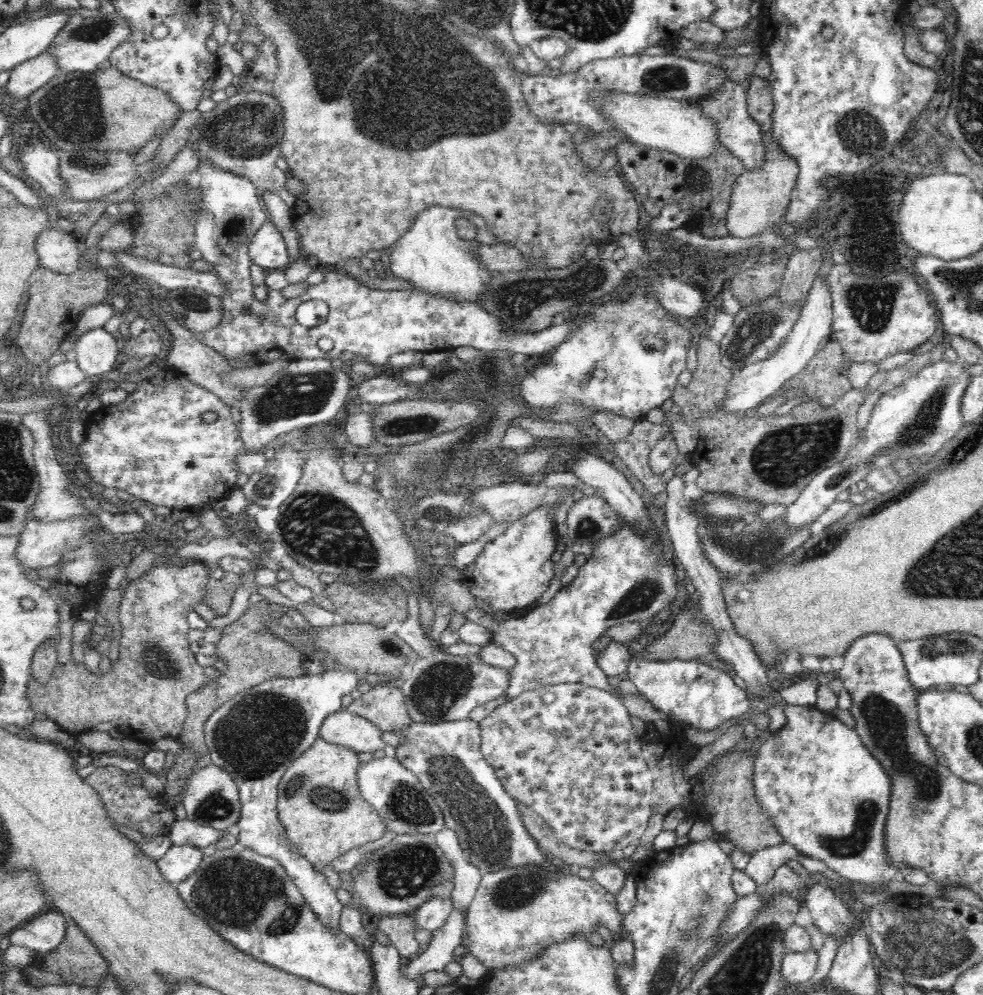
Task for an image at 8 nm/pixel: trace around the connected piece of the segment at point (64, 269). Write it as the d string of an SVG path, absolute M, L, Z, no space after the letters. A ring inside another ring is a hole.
M46 228L36 234L35 239L34 249L38 253L40 267L66 274L72 274L80 268L78 258L82 246L75 241L73 234L59 228Z

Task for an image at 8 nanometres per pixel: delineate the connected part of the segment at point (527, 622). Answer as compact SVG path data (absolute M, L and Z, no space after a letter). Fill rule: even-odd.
M621 523L616 532L598 541L593 553L579 570L576 578L563 586L545 604L536 606L522 614L514 614L506 620L495 620L482 610L465 612L468 621L484 625L493 633L493 643L504 648L516 657L516 666L512 669L512 683L508 687L508 698L516 698L527 690L536 690L551 684L580 683L589 687L600 688L619 697L620 690L610 685L608 676L596 664L592 643L604 635L604 632L617 624L627 622L646 623L656 618L677 596L680 584L676 576L676 566L671 558L659 552L659 548L646 539L636 527Z

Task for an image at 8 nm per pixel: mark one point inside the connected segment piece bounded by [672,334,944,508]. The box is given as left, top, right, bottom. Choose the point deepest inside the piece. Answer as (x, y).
(772, 458)

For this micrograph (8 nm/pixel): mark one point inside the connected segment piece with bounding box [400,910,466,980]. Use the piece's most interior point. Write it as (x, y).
(440, 952)

